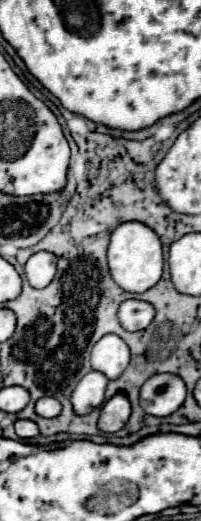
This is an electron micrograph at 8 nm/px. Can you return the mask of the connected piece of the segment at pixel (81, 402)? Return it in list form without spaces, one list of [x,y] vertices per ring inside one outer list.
[[[90,372],[86,374],[72,392],[72,408],[78,416],[90,414],[94,408],[102,406],[104,402],[104,390],[106,390],[106,376],[102,372]]]

